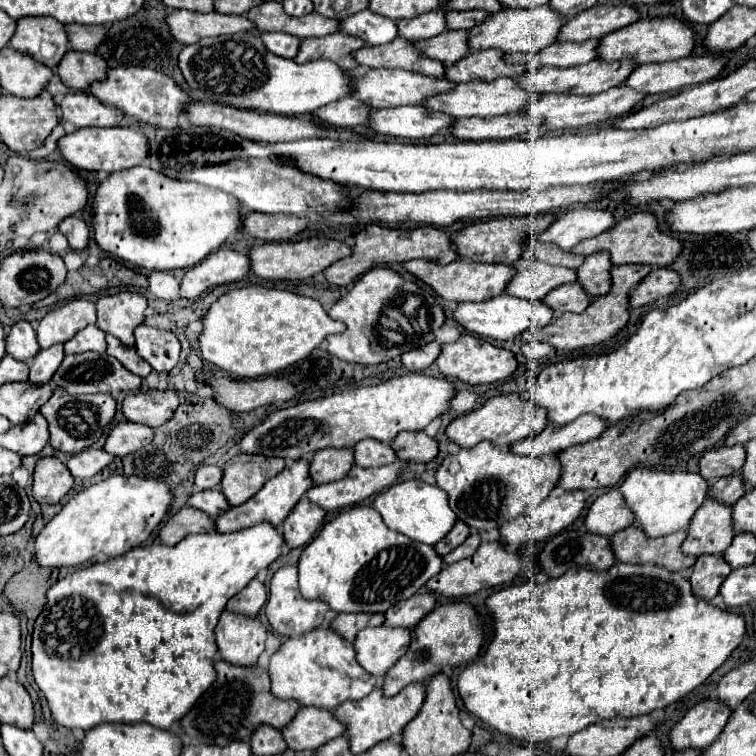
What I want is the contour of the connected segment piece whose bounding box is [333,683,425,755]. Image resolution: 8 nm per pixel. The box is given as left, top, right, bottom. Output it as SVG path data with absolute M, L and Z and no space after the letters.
M411 683L409 687L405 687L403 691L399 691L393 697L383 697L381 687L375 687L373 693L369 693L367 697L359 699L359 701L345 701L341 703L333 715L347 725L347 739L349 739L349 751L351 753L363 753L367 749L371 749L373 745L387 741L387 739L395 739L401 735L401 731L405 729L405 725L419 713L421 703L425 699L425 689L421 683Z

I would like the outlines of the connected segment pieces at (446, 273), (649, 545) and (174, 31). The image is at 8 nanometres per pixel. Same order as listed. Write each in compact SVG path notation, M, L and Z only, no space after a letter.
M415 259L403 265L409 273L431 285L443 299L447 301L485 301L487 297L503 295L513 273L513 265L491 265L491 263L469 263L469 261L453 261L449 265L437 265L437 261L425 261L425 259Z
M633 523L611 537L611 549L615 553L615 559L621 563L655 563L669 571L681 571L695 563L695 557L683 555L679 551L685 537L687 531L677 531L665 537L647 539L639 525Z
M171 11L167 15L171 35L181 45L193 45L205 37L233 35L253 29L255 25L243 15L221 15L221 13L195 13L195 11Z

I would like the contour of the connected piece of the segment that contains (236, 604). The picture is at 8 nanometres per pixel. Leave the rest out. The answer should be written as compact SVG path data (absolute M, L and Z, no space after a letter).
M253 579L245 589L241 589L235 597L229 599L225 611L231 613L241 613L247 617L257 617L261 607L267 601L267 589L263 583L259 583L257 579Z

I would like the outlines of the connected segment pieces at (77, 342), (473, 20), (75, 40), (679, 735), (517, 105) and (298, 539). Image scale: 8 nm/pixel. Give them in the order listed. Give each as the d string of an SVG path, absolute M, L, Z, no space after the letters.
M87 325L73 339L69 339L65 343L67 355L85 353L85 351L95 351L95 353L105 351L105 333L101 333L101 329L97 329L97 325Z
M449 11L445 21L447 21L447 29L471 29L475 25L479 25L489 13L485 11Z
M69 23L65 25L65 33L69 37L69 47L75 51L95 51L101 43L105 29L99 25L79 25Z
M715 699L701 701L693 705L685 717L675 723L675 727L667 735L667 747L671 751L679 749L707 749L713 739L723 731L731 709L721 705Z
M501 77L501 79L489 81L489 83L487 81L459 83L457 87L453 87L453 91L425 97L423 107L427 107L429 111L441 111L441 113L449 111L449 117L453 117L453 119L459 119L459 117L493 117L493 115L515 113L517 109L521 109L521 105L527 105L529 99L533 99L533 95L529 95L525 89L521 89L513 79Z
M299 499L299 503L293 507L293 511L287 515L287 519L281 525L281 533L285 539L285 545L289 549L305 545L313 533L321 527L321 521L325 517L325 511L307 499Z

